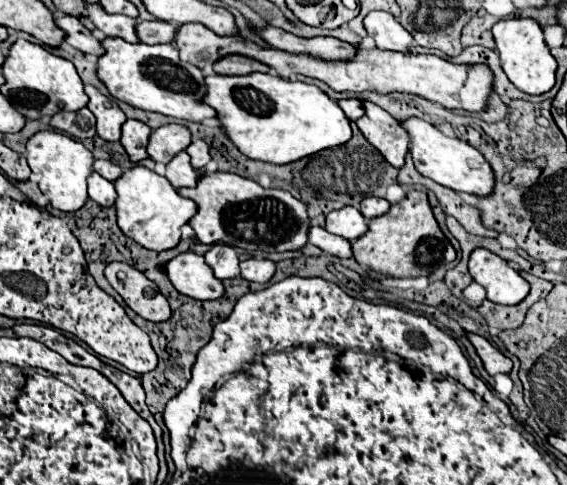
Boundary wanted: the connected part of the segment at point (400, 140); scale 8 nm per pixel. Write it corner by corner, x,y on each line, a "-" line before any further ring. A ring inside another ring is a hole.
361,100
365,106
365,116
363,122
357,122
361,134
367,138
369,144
373,144
383,158
395,166
401,168
405,162
407,146
409,146
409,136
407,132
397,124
397,120
383,108
379,108
373,102

